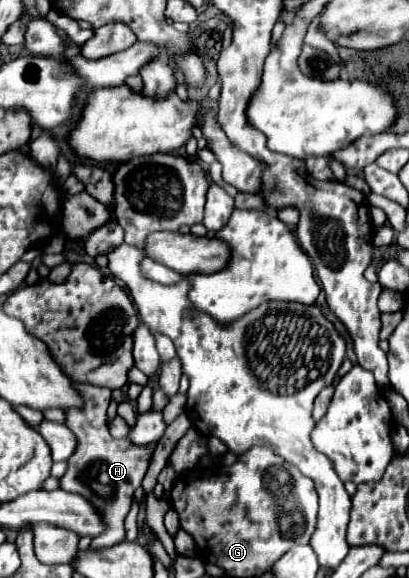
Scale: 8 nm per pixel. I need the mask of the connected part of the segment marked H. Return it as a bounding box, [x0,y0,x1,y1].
[60,385,156,549]

